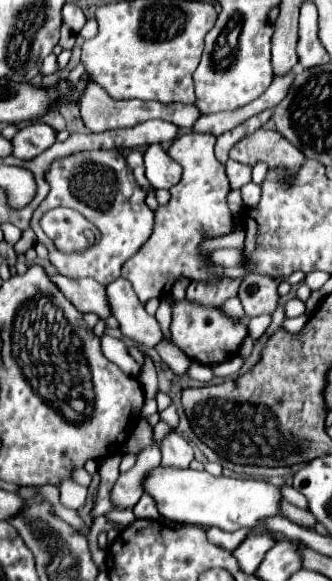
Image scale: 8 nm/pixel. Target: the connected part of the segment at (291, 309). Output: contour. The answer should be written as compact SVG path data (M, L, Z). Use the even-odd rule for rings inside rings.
M290 299L286 303L286 317L298 317L306 313L306 303L300 299Z

